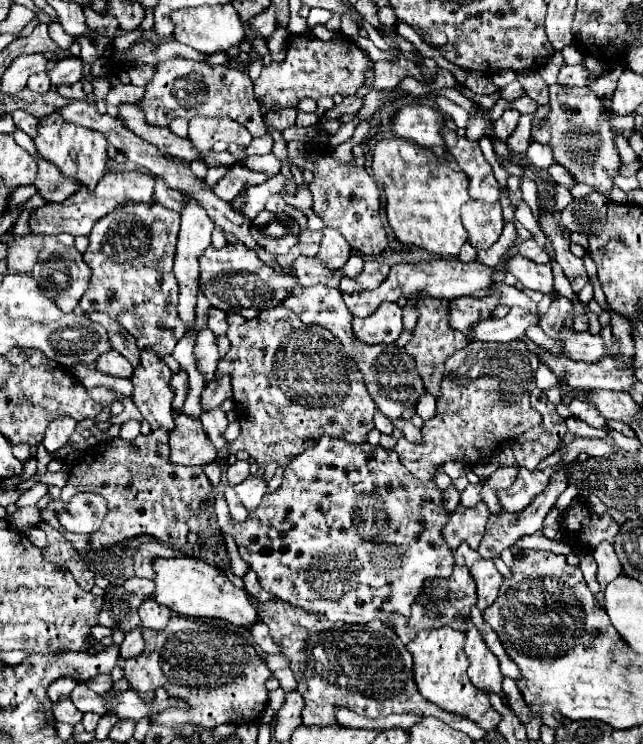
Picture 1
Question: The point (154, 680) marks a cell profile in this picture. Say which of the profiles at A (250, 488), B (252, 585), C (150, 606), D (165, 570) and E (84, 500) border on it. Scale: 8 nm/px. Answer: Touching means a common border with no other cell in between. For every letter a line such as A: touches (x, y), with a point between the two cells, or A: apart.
A: apart
B: apart
C: touches (162, 628)
D: touches (178, 614)
E: apart

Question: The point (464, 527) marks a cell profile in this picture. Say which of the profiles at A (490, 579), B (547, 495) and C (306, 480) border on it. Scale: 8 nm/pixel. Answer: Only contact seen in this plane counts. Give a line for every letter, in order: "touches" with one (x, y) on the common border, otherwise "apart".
A: touches (467, 545)
B: touches (484, 532)
C: touches (447, 543)

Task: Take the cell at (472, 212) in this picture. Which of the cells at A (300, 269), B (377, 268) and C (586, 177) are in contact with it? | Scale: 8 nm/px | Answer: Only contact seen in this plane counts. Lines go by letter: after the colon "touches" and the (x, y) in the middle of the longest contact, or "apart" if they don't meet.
A: apart
B: apart
C: apart

